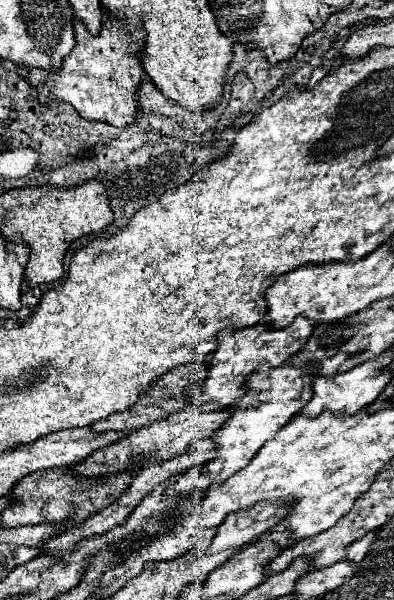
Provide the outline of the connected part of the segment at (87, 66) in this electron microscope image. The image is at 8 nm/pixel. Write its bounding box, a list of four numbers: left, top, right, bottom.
[29,16,145,128]

